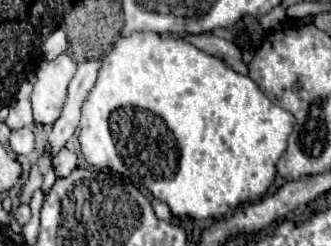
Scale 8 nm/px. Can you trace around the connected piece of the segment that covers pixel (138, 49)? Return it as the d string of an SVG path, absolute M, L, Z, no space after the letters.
M134 32L130 36L118 38L114 48L102 58L102 66L98 70L98 78L94 88L90 90L84 106L82 106L82 118L80 118L80 126L78 126L78 140L80 140L80 150L86 158L86 162L94 168L108 168L116 174L124 174L128 178L134 176L134 172L140 174L140 184L144 188L148 188L154 198L166 202L170 206L170 212L174 216L190 216L190 218L198 218L198 220L206 220L206 218L224 218L228 212L232 212L234 208L238 208L244 202L252 202L252 200L260 200L260 196L266 194L266 190L270 188L270 184L274 182L276 176L276 162L278 158L284 154L286 144L288 144L288 136L292 134L294 128L294 116L276 106L274 102L270 102L264 92L256 86L254 80L250 80L244 74L234 72L232 68L228 68L222 60L204 54L202 50L198 50L196 46L184 42L182 38L172 38L172 36L160 36L156 32Z

